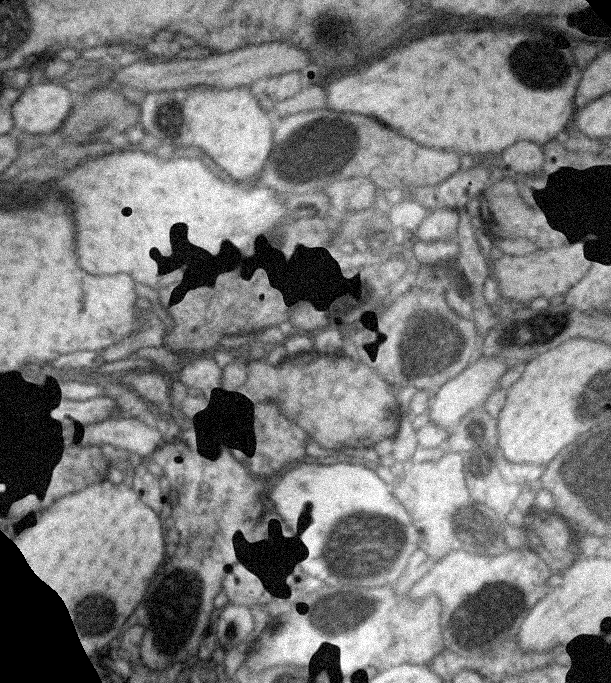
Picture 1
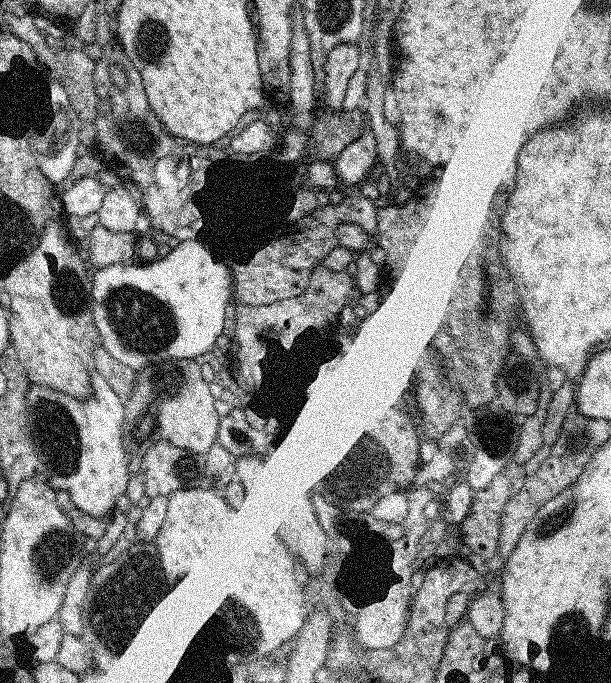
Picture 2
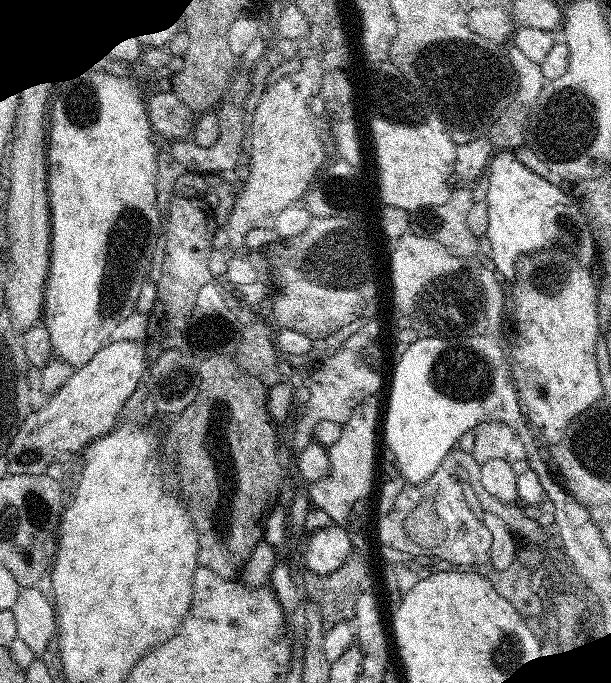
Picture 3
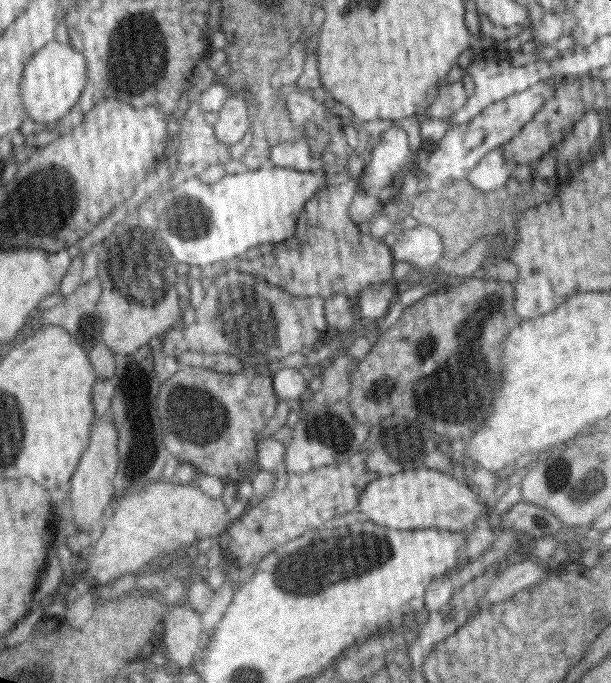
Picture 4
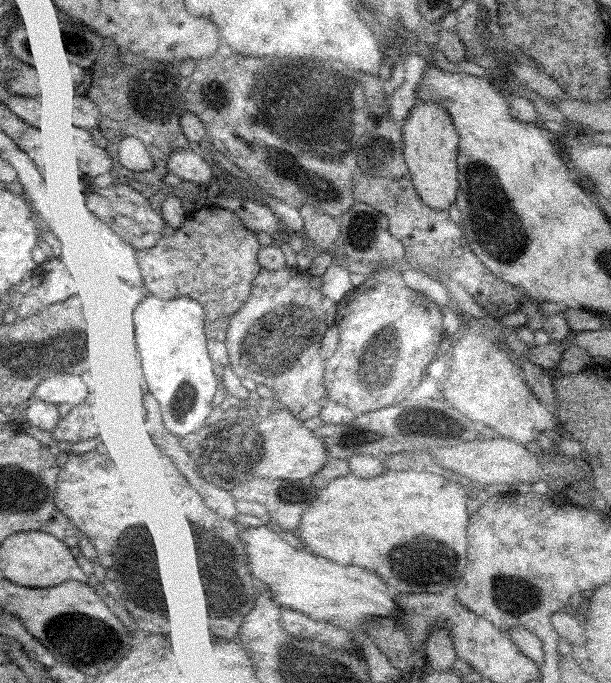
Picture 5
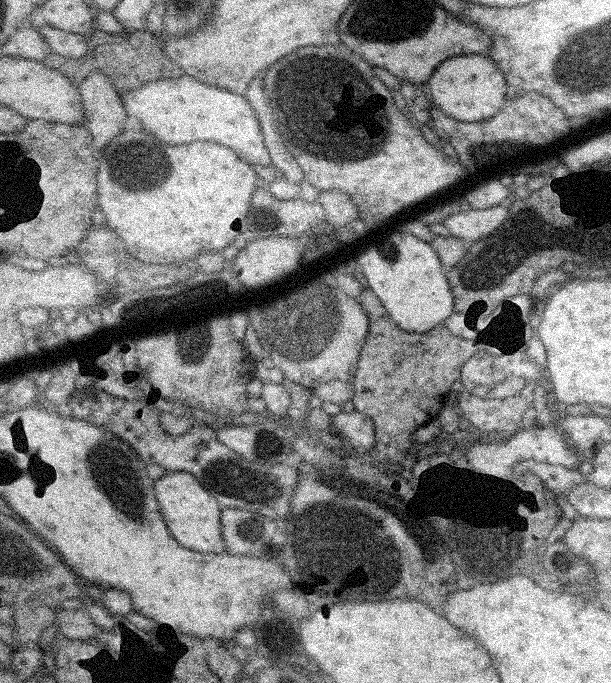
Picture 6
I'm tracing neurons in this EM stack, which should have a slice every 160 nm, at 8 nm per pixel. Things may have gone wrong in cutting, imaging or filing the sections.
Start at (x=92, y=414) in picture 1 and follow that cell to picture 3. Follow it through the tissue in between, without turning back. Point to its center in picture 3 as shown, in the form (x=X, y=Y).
(x=345, y=672)

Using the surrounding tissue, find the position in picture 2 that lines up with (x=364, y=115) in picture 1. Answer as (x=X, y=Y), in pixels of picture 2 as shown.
(x=588, y=483)

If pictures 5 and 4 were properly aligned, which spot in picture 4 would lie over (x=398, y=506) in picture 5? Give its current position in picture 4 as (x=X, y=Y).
(x=62, y=414)

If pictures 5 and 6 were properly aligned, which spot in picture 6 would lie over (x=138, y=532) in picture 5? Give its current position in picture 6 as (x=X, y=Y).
(x=374, y=147)

